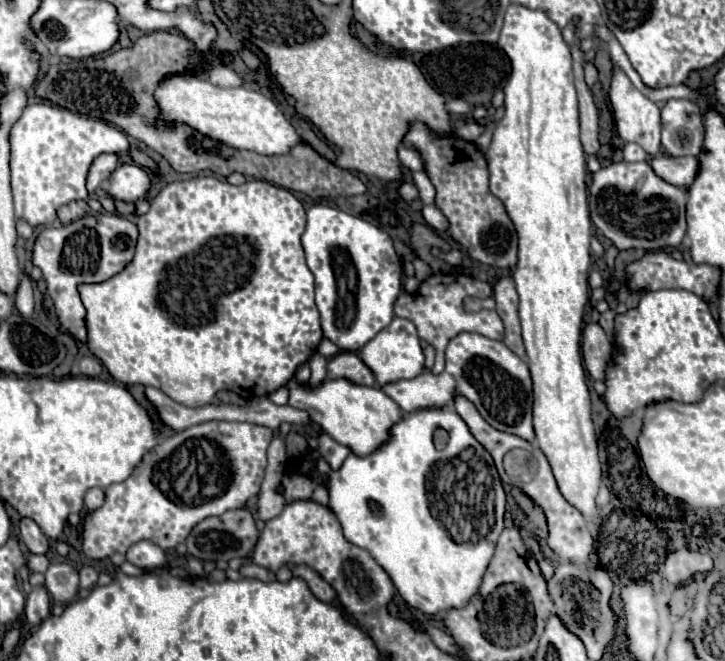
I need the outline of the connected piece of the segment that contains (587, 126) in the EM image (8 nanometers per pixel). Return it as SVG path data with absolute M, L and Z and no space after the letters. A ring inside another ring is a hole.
M578 45L572 47L572 59L574 59L574 77L576 77L576 91L578 91L578 101L580 101L580 141L584 145L584 151L588 155L598 153L600 143L598 143L598 113L596 105L592 101L592 93L584 81L584 69L582 69L582 51Z

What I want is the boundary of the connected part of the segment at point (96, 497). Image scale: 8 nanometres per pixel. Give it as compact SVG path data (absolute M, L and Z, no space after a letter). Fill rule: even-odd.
M94 487L94 489L88 489L88 491L86 491L84 505L86 505L86 509L88 509L88 511L98 509L102 503L104 503L104 491L102 491L100 487Z

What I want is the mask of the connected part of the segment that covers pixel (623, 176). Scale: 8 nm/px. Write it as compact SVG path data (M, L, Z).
M612 163L592 173L588 195L592 223L618 247L618 249L656 249L678 247L686 235L686 209L688 193L660 179L652 167L642 163Z

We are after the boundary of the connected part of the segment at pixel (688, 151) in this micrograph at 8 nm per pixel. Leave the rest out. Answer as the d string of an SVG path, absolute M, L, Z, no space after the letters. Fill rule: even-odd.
M670 99L662 107L662 147L672 157L698 155L704 141L700 107L688 99Z

